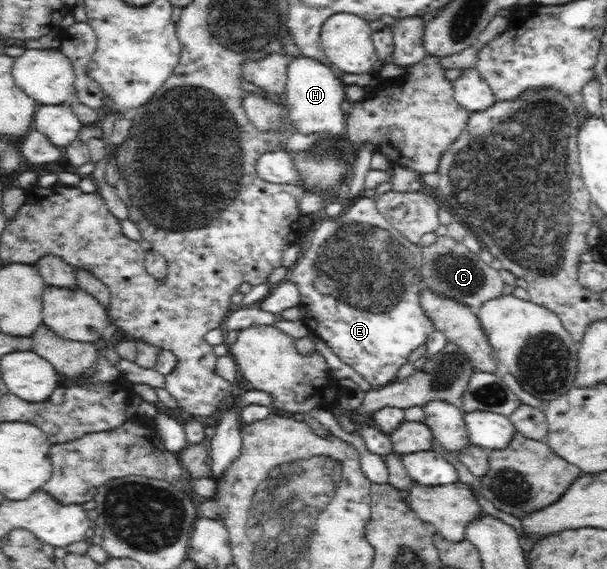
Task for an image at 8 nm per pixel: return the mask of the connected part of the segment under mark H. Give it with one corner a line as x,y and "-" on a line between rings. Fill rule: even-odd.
294,56
290,59
286,68
285,96
289,112
292,119
300,127
300,132
310,133
329,133
331,139
340,138
347,132
346,117
341,111
341,102
345,96
340,75
331,65
324,61
317,60
316,57

